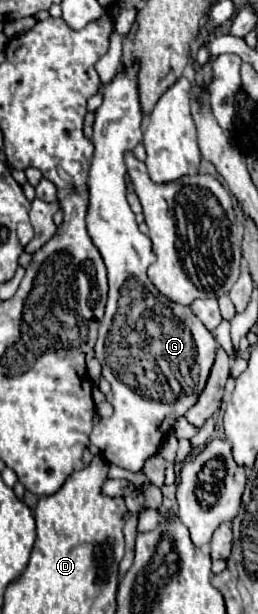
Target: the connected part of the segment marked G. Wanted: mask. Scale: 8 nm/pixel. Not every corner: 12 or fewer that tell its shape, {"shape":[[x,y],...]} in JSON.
{"shape":[[137,65],[95,113],[87,231],[109,275],[91,445],[133,473],[197,403],[219,349],[147,279],[127,203]]}

